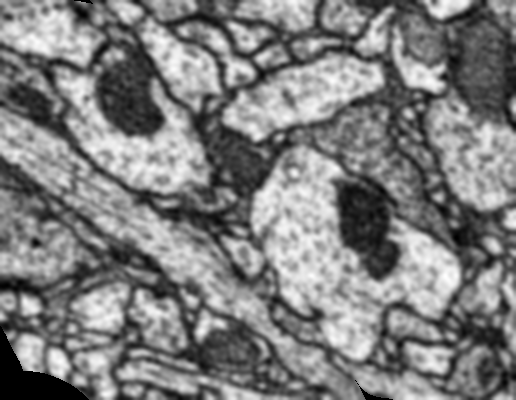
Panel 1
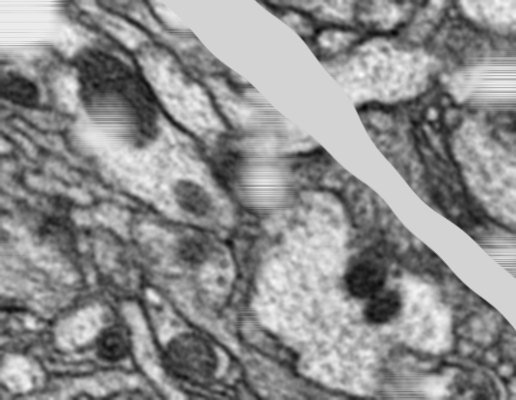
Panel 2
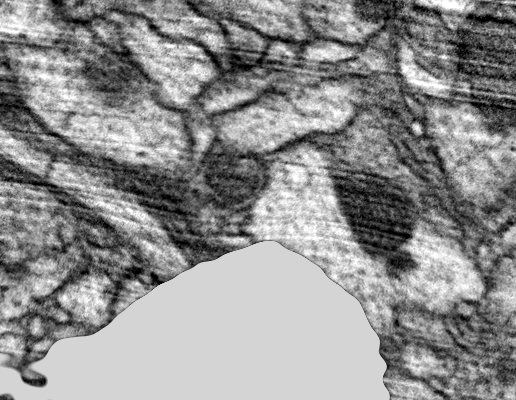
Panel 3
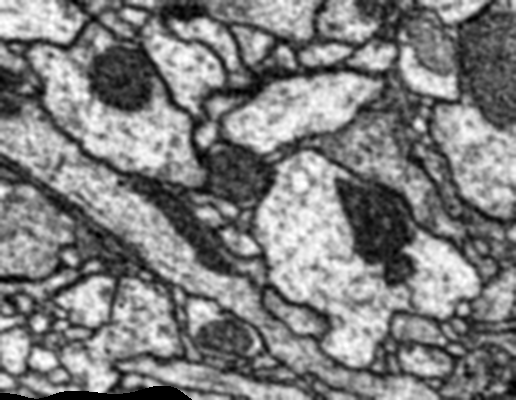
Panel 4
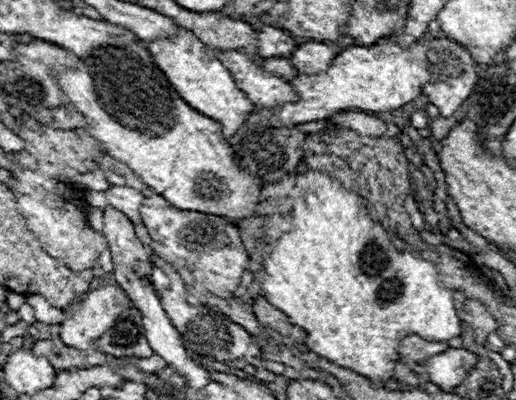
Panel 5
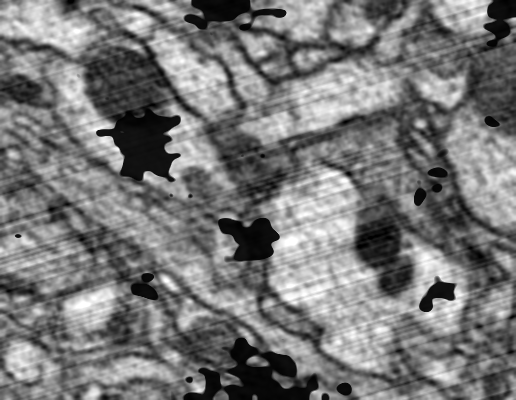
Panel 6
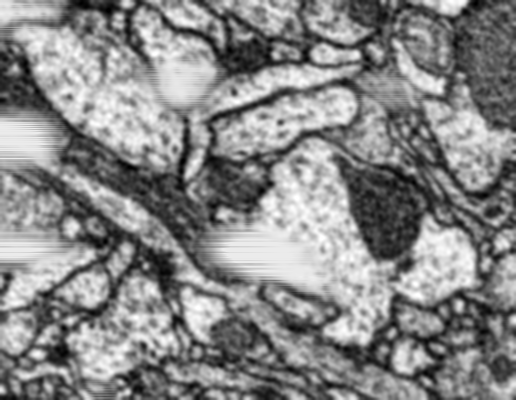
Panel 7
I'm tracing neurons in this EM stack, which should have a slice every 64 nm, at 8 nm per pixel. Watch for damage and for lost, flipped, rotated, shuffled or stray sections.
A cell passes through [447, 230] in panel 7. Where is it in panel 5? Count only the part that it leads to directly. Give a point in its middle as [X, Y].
[337, 277]

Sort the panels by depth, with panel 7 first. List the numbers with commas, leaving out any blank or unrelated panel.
7, 3, 4, 1, 6, 2, 5

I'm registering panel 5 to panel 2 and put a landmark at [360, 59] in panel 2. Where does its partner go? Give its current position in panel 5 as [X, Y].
[340, 69]

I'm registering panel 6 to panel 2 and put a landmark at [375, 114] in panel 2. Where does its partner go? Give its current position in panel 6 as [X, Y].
[356, 128]

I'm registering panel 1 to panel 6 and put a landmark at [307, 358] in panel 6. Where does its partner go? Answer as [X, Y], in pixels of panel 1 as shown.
[319, 368]

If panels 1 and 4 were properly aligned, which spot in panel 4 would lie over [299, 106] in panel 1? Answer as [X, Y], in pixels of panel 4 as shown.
[305, 117]

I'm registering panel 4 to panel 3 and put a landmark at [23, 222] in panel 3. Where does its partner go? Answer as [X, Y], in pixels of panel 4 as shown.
[18, 230]

